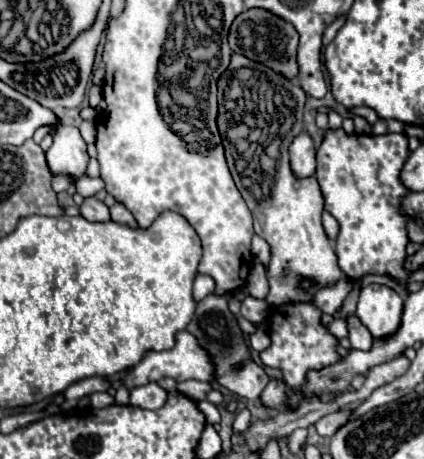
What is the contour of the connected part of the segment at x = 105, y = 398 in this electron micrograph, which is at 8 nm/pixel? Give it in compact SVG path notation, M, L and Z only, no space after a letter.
M108 392L94 393L89 396L91 407L100 409L115 403L114 397Z

